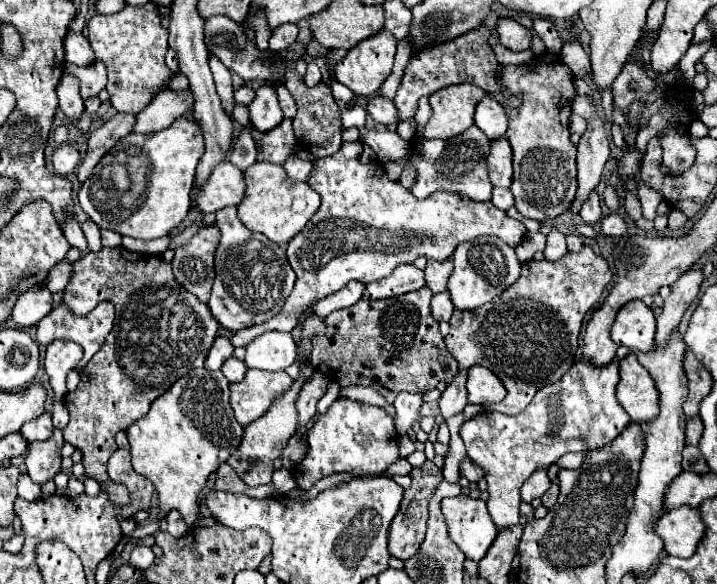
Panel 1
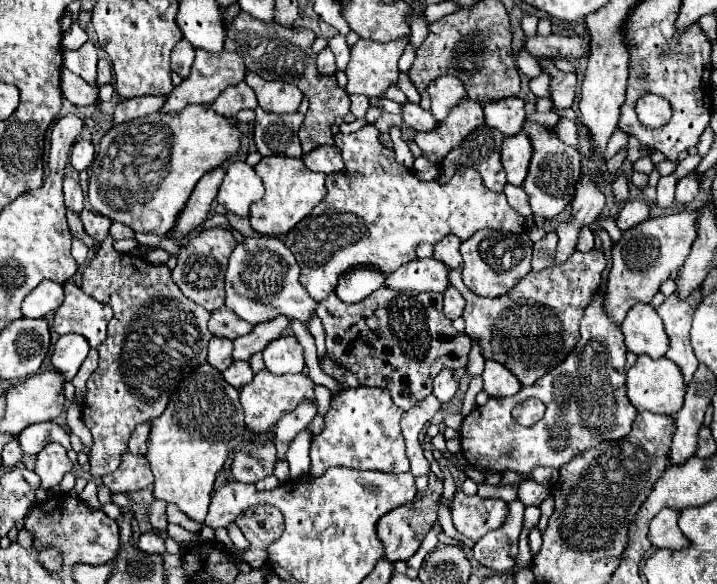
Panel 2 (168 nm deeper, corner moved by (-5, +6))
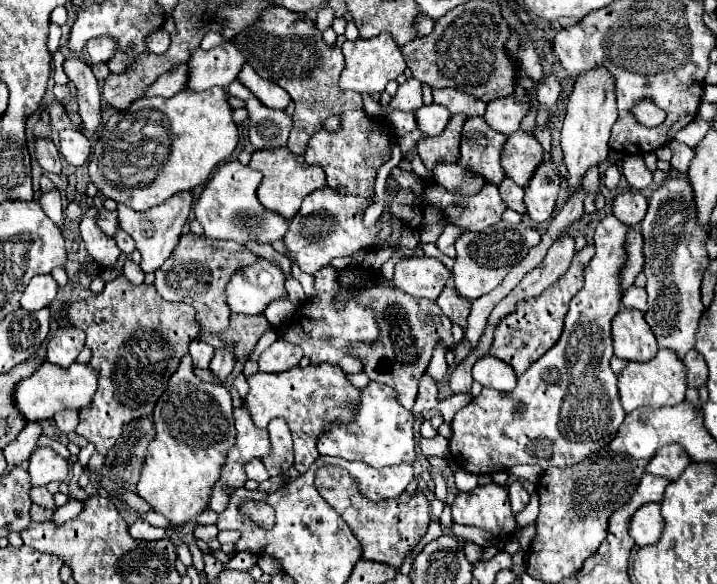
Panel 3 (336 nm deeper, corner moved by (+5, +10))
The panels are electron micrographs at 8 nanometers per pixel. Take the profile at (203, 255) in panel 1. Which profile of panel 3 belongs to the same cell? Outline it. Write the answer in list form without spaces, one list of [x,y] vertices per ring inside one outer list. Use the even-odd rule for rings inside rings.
[[[192,232],[184,234],[170,254],[170,258],[154,272],[154,288],[168,302],[186,302],[196,310],[196,322],[202,330],[210,334],[220,334],[228,328],[230,308],[226,304],[226,284],[230,278],[254,264],[260,256],[252,254],[246,248],[240,248],[236,242],[220,242],[208,240],[206,236],[194,236]]]

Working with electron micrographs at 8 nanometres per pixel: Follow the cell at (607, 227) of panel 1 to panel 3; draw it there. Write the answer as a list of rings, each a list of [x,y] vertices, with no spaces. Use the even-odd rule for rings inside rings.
[[[622,192],[616,200],[614,200],[614,216],[628,224],[628,226],[636,226],[642,222],[644,214],[646,214],[646,208],[648,208],[648,200],[640,194],[640,192]]]

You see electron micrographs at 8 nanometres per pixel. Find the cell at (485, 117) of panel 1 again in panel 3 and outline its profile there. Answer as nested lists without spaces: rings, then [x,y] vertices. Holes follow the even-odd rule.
[[[516,90],[512,96],[492,100],[492,104],[488,104],[486,108],[484,120],[492,130],[510,136],[520,128],[520,122],[528,114],[528,110],[530,110],[528,92]]]

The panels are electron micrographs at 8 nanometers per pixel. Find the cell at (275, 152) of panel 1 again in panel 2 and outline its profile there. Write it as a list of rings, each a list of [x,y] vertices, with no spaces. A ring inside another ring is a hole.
[[[256,108],[254,120],[254,142],[262,156],[284,154],[292,158],[302,158],[302,146],[298,140],[298,128],[304,116],[300,112],[274,116]]]

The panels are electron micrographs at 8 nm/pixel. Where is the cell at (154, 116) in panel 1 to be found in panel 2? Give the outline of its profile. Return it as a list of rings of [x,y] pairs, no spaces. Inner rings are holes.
[[[196,50],[196,60],[194,60],[194,66],[190,70],[190,76],[166,96],[166,102],[160,108],[160,112],[168,112],[170,114],[170,112],[180,112],[188,104],[210,104],[210,102],[216,100],[216,96],[224,88],[242,82],[244,76],[246,76],[246,68],[244,68],[244,62],[242,62],[242,58],[238,54],[222,50],[220,56],[210,56],[208,52]]]

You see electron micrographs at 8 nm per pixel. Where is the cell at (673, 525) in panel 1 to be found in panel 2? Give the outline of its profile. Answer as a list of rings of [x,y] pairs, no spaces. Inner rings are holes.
[[[664,508],[660,510],[654,520],[650,522],[650,542],[656,548],[668,548],[668,550],[680,550],[688,546],[688,538],[678,528],[678,510]]]

